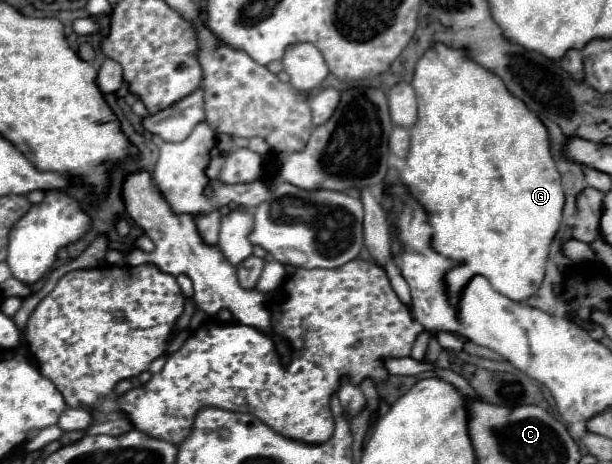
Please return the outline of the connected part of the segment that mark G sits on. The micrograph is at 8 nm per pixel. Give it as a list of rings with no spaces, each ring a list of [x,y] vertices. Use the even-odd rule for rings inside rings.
[[[435,42],[415,64],[415,72],[413,72],[413,82],[411,86],[415,88],[415,94],[417,94],[417,104],[419,104],[419,118],[415,122],[415,126],[411,128],[411,150],[409,150],[409,156],[407,156],[407,166],[401,170],[399,174],[399,180],[411,190],[411,194],[419,200],[419,204],[427,210],[429,214],[429,220],[431,220],[431,226],[433,226],[433,240],[431,240],[431,246],[451,258],[451,260],[459,260],[461,266],[453,268],[449,272],[449,282],[447,282],[447,292],[449,292],[449,300],[451,302],[457,302],[459,294],[461,294],[461,288],[467,284],[467,280],[475,274],[481,274],[485,276],[491,286],[501,292],[503,296],[511,298],[511,300],[527,300],[531,294],[537,292],[537,288],[541,286],[543,282],[543,274],[545,274],[545,264],[547,264],[547,254],[549,254],[549,246],[551,246],[551,240],[555,236],[555,232],[559,230],[559,222],[561,222],[561,210],[563,210],[563,202],[565,202],[565,196],[563,196],[563,188],[561,188],[561,176],[557,172],[557,166],[555,166],[555,160],[551,156],[551,150],[549,150],[549,132],[545,128],[545,124],[525,106],[523,100],[515,98],[505,82],[491,70],[483,68],[481,64],[473,62],[469,58],[469,52],[465,48],[451,48],[451,46],[445,46],[441,42]]]

